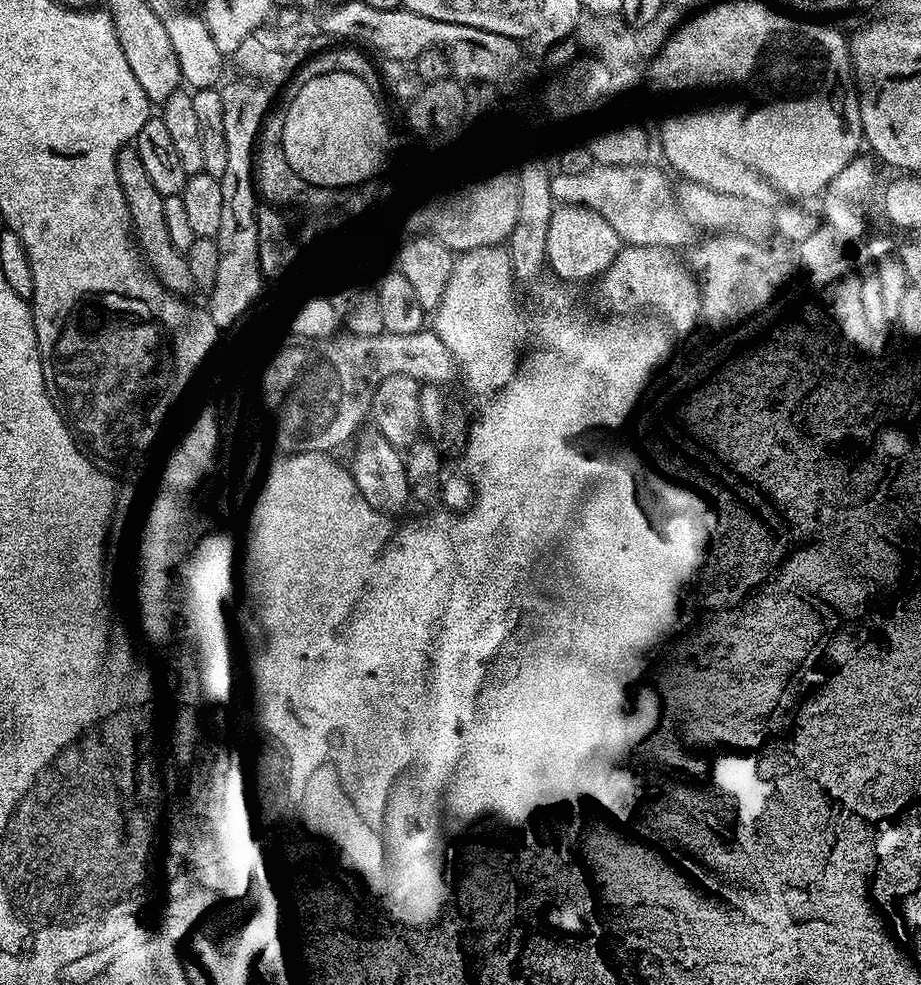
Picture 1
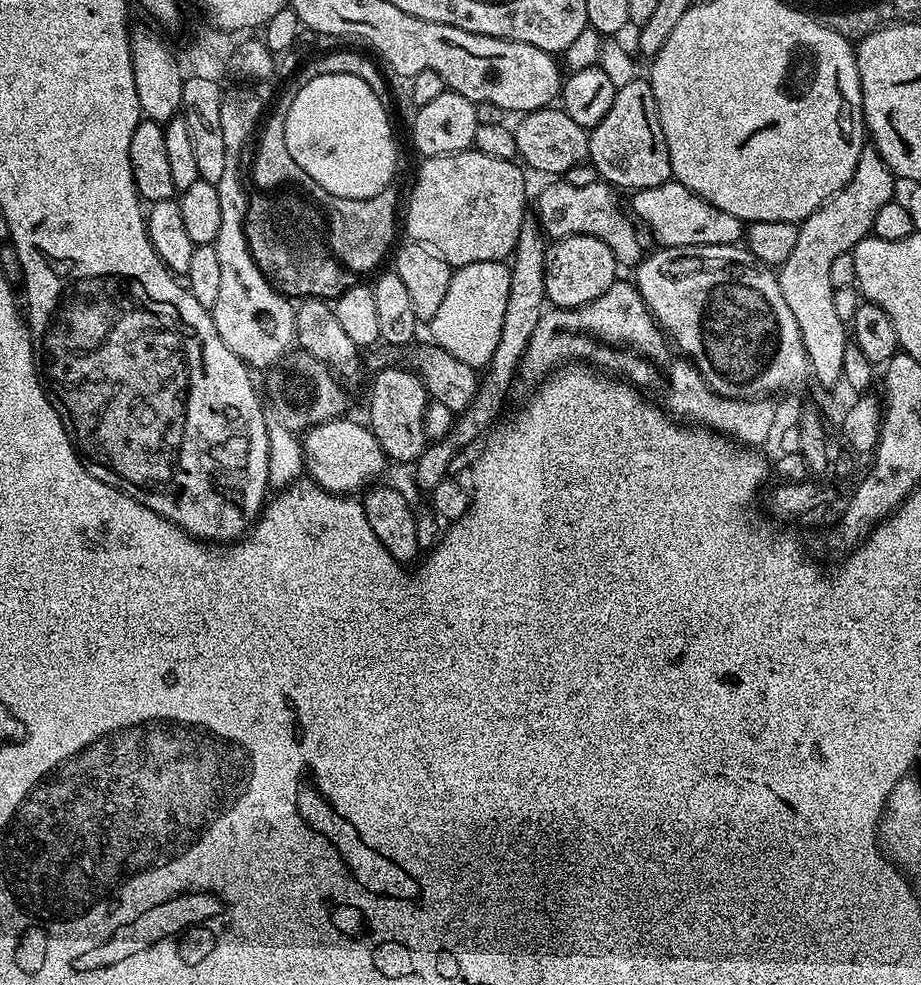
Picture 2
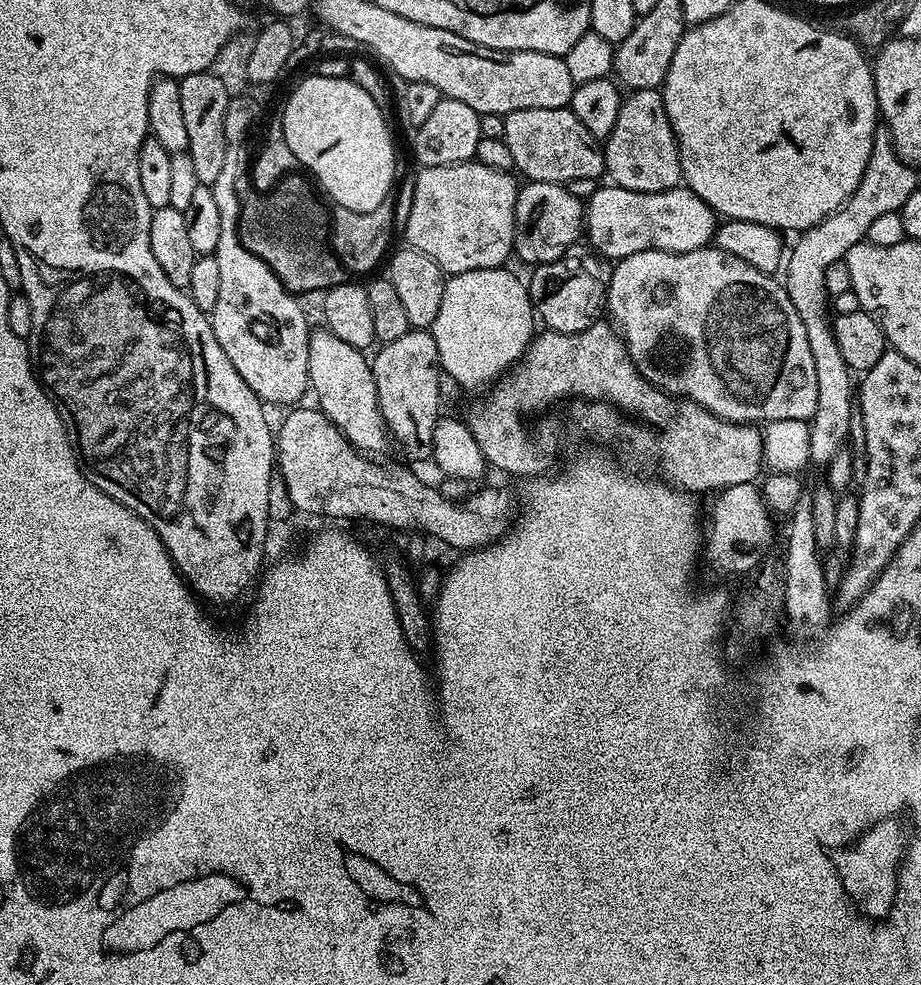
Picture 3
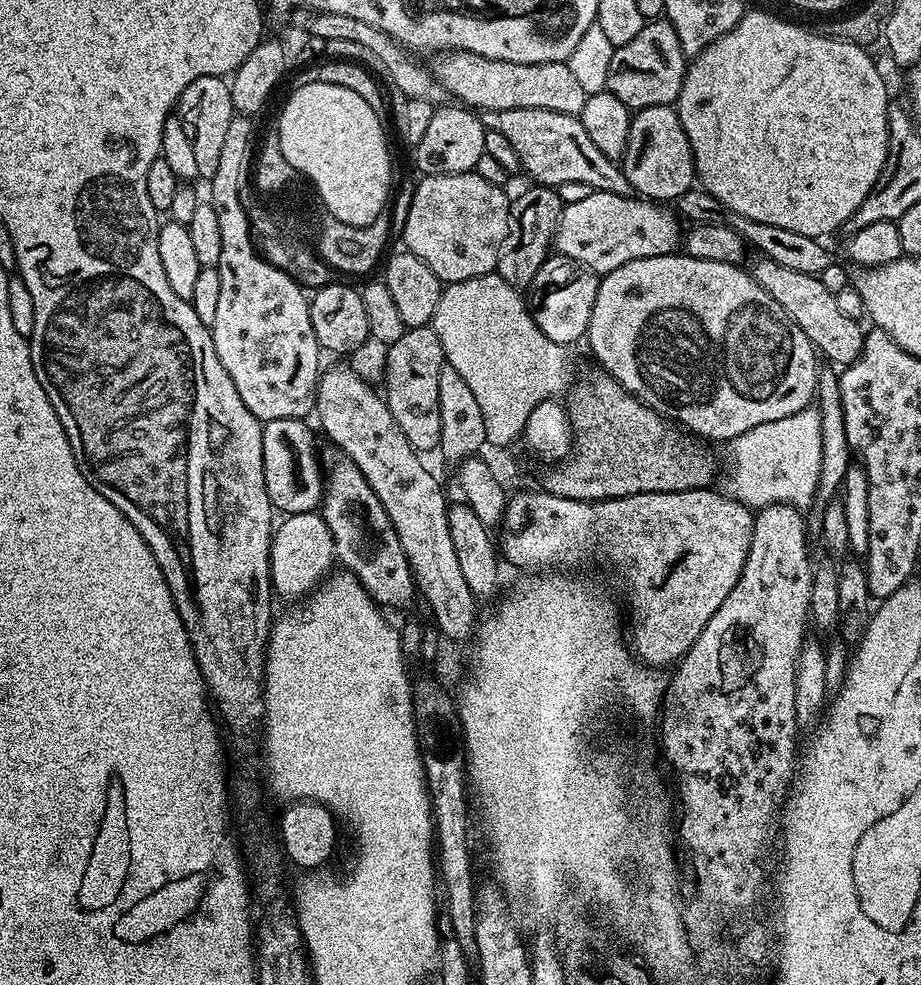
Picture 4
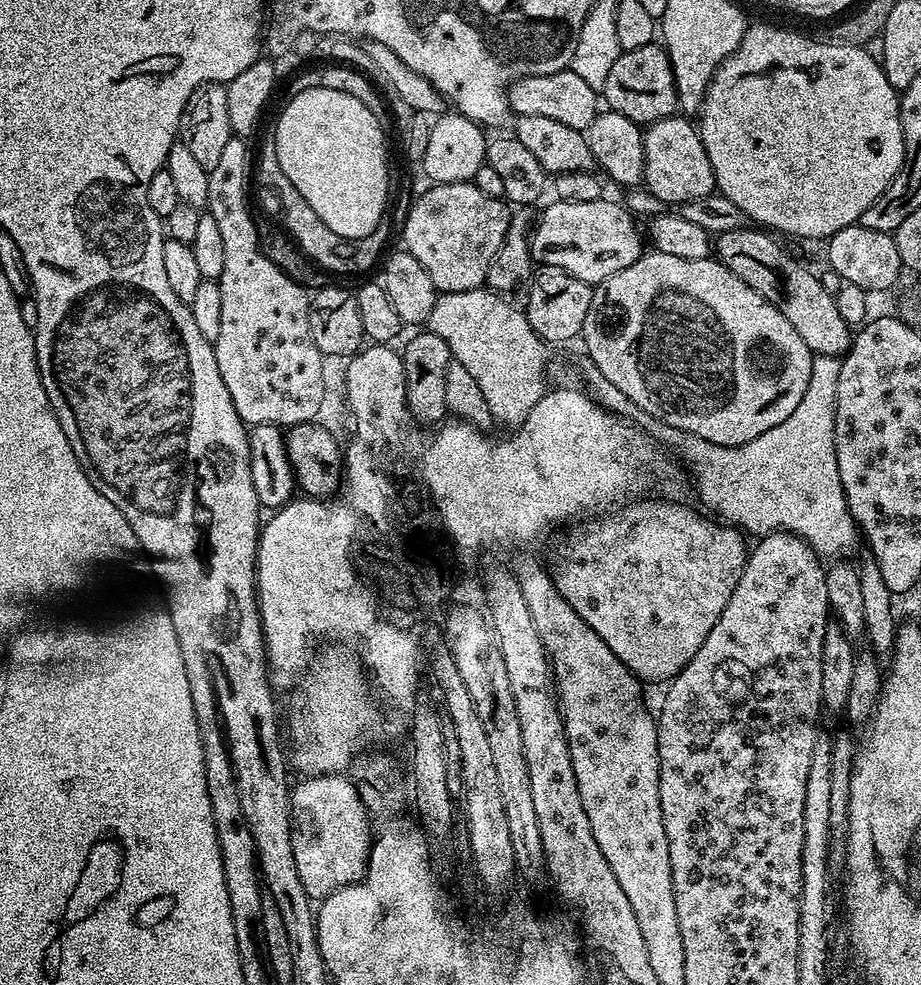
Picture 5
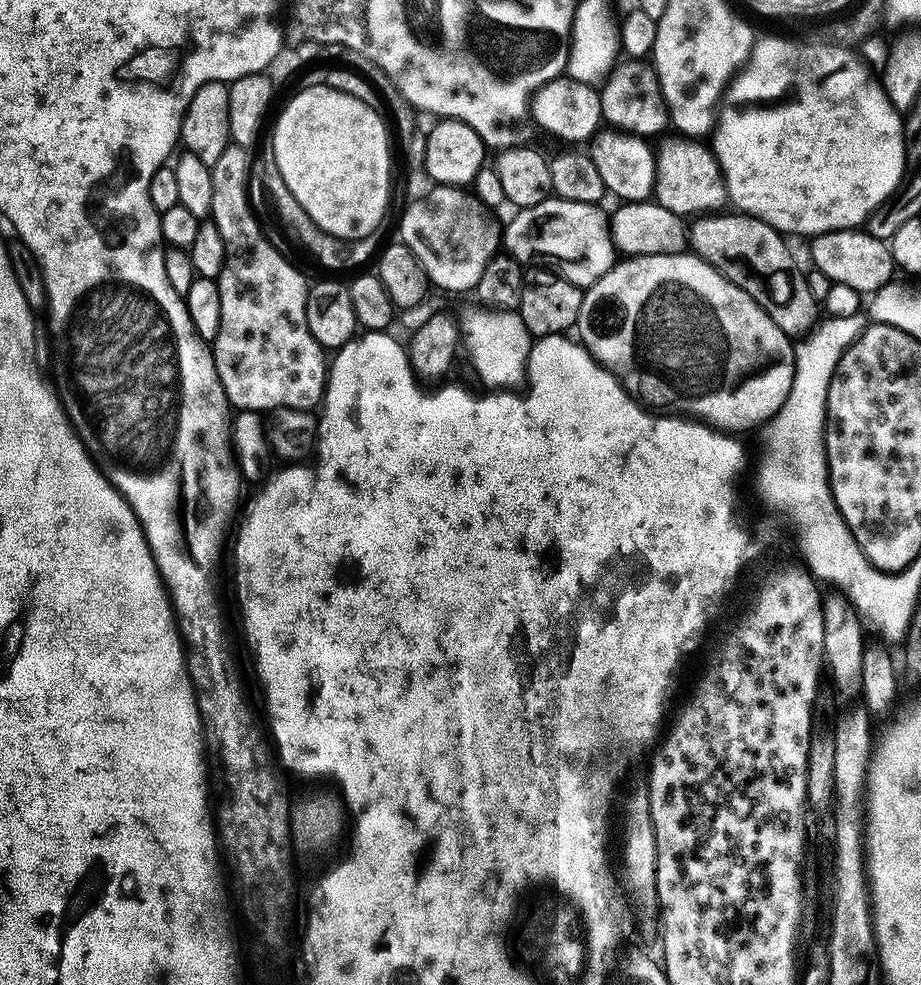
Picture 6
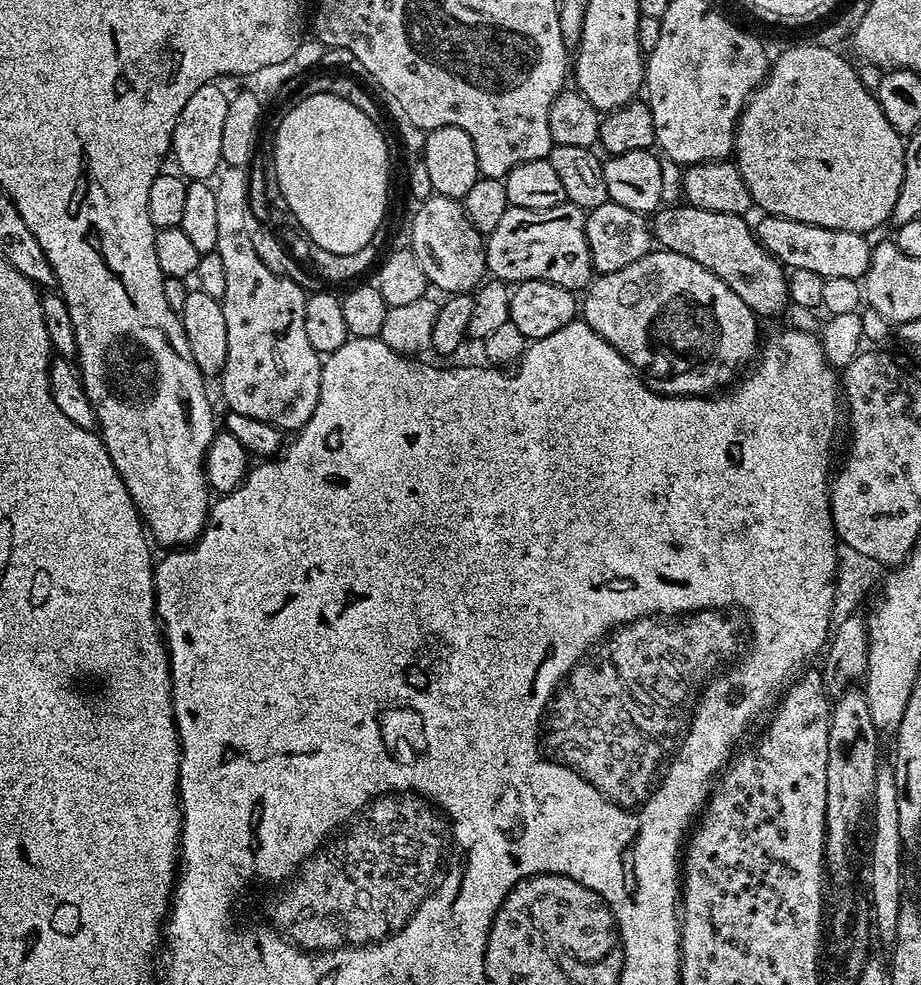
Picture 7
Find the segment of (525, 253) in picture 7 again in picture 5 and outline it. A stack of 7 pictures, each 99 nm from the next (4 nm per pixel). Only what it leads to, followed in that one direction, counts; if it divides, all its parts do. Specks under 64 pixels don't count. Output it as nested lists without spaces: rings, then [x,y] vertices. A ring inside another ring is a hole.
[[[599,198],[590,202],[570,202],[557,199],[554,204],[550,205],[544,213],[539,213],[538,219],[535,221],[534,227],[530,233],[530,239],[532,241],[532,259],[537,265],[544,268],[560,268],[563,272],[569,272],[574,278],[579,280],[585,280],[590,285],[598,285],[606,278],[610,278],[614,274],[618,274],[618,270],[626,270],[626,266],[630,266],[638,259],[642,254],[642,248],[640,248],[640,236],[642,240],[642,232],[636,229],[637,221],[634,216],[629,212],[623,203],[618,202],[615,204],[612,200],[606,200],[606,198]]]

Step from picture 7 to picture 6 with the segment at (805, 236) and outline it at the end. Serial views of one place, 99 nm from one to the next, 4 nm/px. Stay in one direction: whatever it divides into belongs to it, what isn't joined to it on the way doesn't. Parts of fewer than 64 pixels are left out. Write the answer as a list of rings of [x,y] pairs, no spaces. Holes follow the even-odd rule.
[[[843,228],[837,232],[823,232],[820,236],[811,237],[810,244],[812,244],[811,267],[822,270],[822,274],[826,274],[826,278],[830,278],[833,284],[845,284],[861,294],[873,294],[893,279],[894,263],[889,245],[871,236],[867,230]]]

